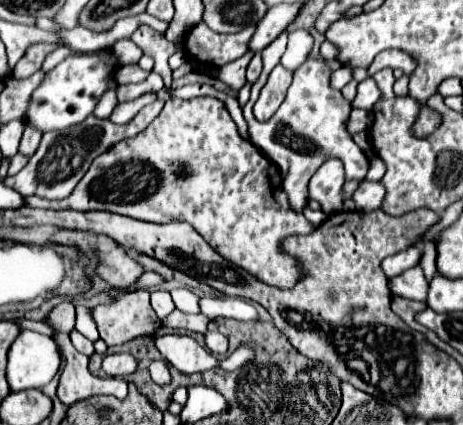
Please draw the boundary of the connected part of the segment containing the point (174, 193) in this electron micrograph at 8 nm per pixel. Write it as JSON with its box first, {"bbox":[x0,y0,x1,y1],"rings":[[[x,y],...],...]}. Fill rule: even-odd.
{"bbox":[26,97,314,289],"rings":[[[172,97],[166,101],[164,109],[160,111],[160,115],[146,127],[146,131],[138,133],[136,137],[132,139],[124,139],[120,143],[116,143],[114,147],[110,147],[106,153],[98,155],[94,161],[92,161],[92,167],[86,171],[86,175],[82,177],[82,181],[76,185],[74,193],[62,201],[46,201],[46,199],[38,199],[36,195],[32,197],[26,197],[26,205],[28,207],[40,207],[40,209],[76,209],[76,211],[110,211],[110,213],[118,213],[118,215],[126,215],[126,217],[132,217],[132,219],[140,219],[140,221],[150,221],[150,223],[170,223],[170,221],[186,221],[190,223],[224,259],[232,261],[234,265],[250,271],[254,277],[258,277],[260,281],[264,283],[270,283],[270,285],[276,285],[276,287],[284,287],[284,289],[290,289],[294,287],[298,281],[300,281],[300,273],[298,273],[298,261],[296,257],[292,255],[286,255],[284,249],[282,249],[282,241],[290,235],[308,235],[314,231],[314,225],[300,213],[300,211],[294,211],[290,201],[288,201],[288,195],[282,187],[282,175],[278,171],[278,167],[266,159],[250,141],[242,139],[230,113],[226,111],[224,103],[218,101],[218,99],[212,99],[212,97],[196,97],[196,99],[190,99],[190,101],[184,101],[184,99],[178,99],[178,97]]]}

